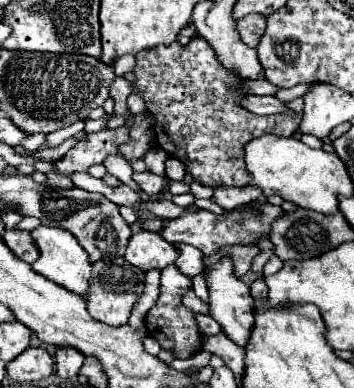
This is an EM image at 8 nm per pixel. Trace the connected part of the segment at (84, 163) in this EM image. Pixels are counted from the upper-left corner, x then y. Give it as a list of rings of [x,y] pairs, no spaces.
[[[120,126],[116,130],[100,130],[78,140],[66,156],[54,162],[54,170],[48,172],[44,186],[50,188],[74,188],[72,174],[88,172],[94,164],[102,164],[108,156],[120,156],[118,148],[128,142],[128,128]]]

